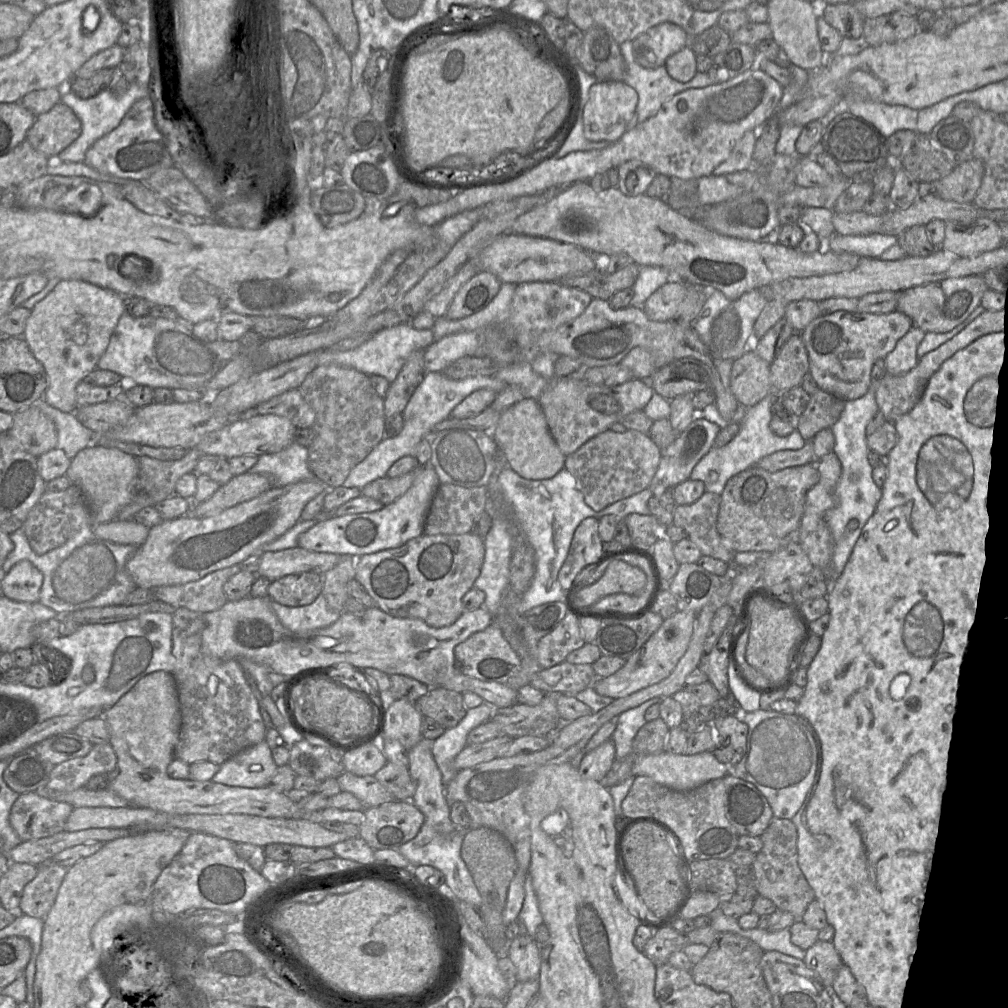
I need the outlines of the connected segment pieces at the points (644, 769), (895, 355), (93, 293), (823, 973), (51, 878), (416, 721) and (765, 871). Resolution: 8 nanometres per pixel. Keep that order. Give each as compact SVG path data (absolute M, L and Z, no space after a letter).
M662 751L639 757L632 767L632 776L647 776L660 785L675 791L690 791L711 780L725 777L731 767L720 762L711 751L695 755L672 754Z
M916 326L911 329L897 342L884 359L886 374L903 375L912 370L918 364L917 349L926 332Z
M62 280L34 306L26 321L22 337L48 376L48 388L43 396L47 404L65 413L76 411L76 387L85 376L97 368L97 363L108 347L119 318L125 312L124 304L124 297L112 290L80 280Z
M818 940L806 950L803 961L820 977L825 987L833 986L838 971L844 965L833 941Z
M51 860L39 865L36 877L23 889L21 912L27 916L44 919L55 903L68 869Z
M391 700L386 712L382 742L384 739L397 740L409 751L422 739L422 718L415 702Z
M773 817L760 836L763 847L752 864L758 894L770 899L778 910L791 913L801 921L815 893L798 865L797 828L792 820Z

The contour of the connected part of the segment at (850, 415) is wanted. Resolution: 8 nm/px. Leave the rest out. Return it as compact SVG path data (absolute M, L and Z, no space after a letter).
M873 379L869 390L862 397L846 401L840 418L831 427L835 438L833 452L841 462L842 473L834 490L835 505L825 513L825 522L834 541L831 564L826 571L828 583L835 582L842 573L864 525L874 513L882 496L882 488L875 484L872 477L873 467L868 461L870 449L866 434L868 423L879 411L875 395L881 379Z

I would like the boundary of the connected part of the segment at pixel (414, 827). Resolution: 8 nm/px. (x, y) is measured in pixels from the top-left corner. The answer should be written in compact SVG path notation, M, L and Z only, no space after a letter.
M410 800L364 809L364 816L359 837L374 850L398 850L418 835L425 822L424 814Z

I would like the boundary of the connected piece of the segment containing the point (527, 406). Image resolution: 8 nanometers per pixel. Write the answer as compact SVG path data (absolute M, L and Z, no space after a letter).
M523 398L504 409L490 433L507 466L523 478L550 479L564 468L566 456L552 437L543 410L534 398Z

